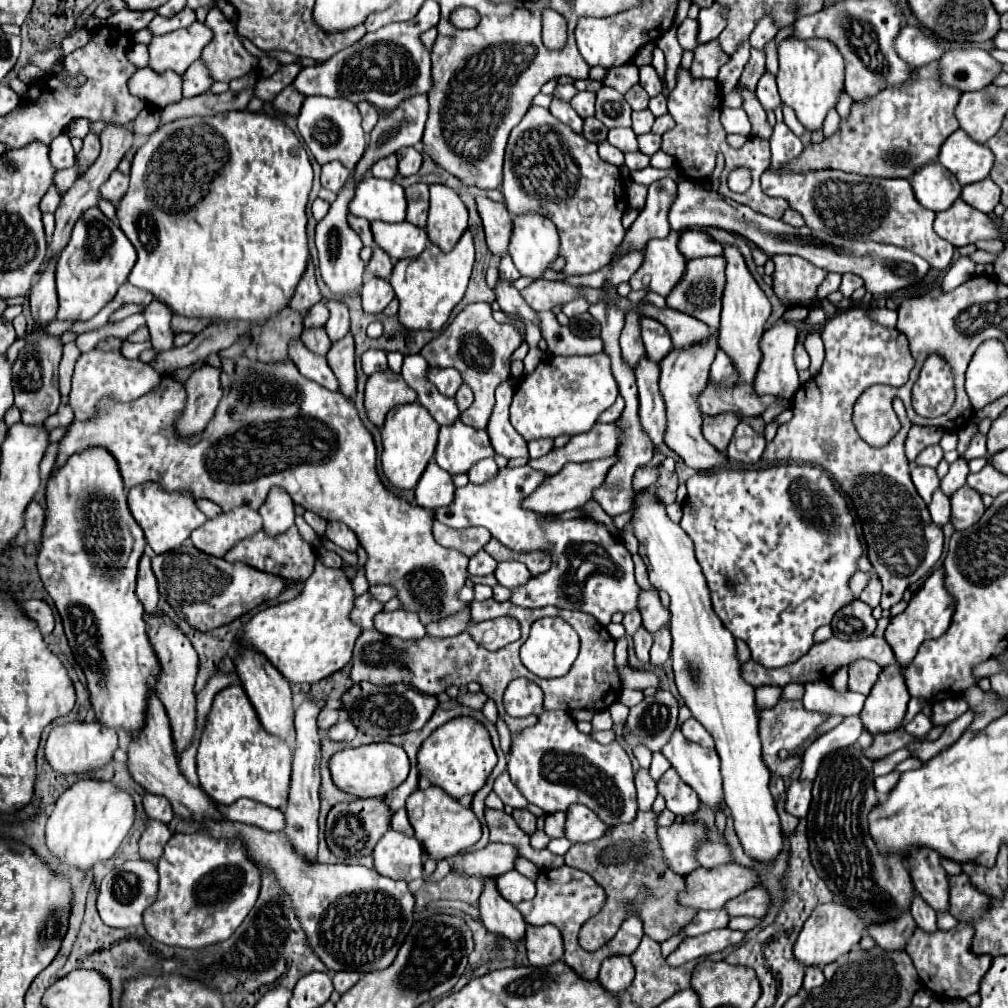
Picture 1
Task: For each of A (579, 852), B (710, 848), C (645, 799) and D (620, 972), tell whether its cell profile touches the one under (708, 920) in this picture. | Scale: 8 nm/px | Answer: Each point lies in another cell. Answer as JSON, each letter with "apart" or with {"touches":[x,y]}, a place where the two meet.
{"A":{"touches":[689,921]},"B":"apart","C":"apart","D":"apart"}

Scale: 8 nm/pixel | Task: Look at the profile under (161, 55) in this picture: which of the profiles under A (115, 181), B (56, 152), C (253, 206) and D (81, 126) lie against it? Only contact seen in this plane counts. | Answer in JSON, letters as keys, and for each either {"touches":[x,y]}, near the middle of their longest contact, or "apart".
{"A":"apart","B":"apart","C":"apart","D":"apart"}

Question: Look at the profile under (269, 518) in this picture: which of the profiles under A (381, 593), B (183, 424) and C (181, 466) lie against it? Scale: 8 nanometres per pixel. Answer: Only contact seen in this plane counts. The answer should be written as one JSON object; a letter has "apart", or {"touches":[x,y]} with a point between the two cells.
{"A":"apart","B":"apart","C":{"touches":[279,488]}}

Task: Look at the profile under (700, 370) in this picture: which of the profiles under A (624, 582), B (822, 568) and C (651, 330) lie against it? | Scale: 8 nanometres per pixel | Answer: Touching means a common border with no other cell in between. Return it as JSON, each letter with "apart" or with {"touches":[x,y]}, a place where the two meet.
{"A":"apart","B":{"touches":[710,470]},"C":{"touches":[665,355]}}

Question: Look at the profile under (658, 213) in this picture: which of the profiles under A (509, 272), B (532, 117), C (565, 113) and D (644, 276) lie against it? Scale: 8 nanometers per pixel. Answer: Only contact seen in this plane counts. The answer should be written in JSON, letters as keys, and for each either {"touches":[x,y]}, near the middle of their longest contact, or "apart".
{"A":"apart","B":{"touches":[618,245]},"C":"apart","D":{"touches":[656,238]}}

